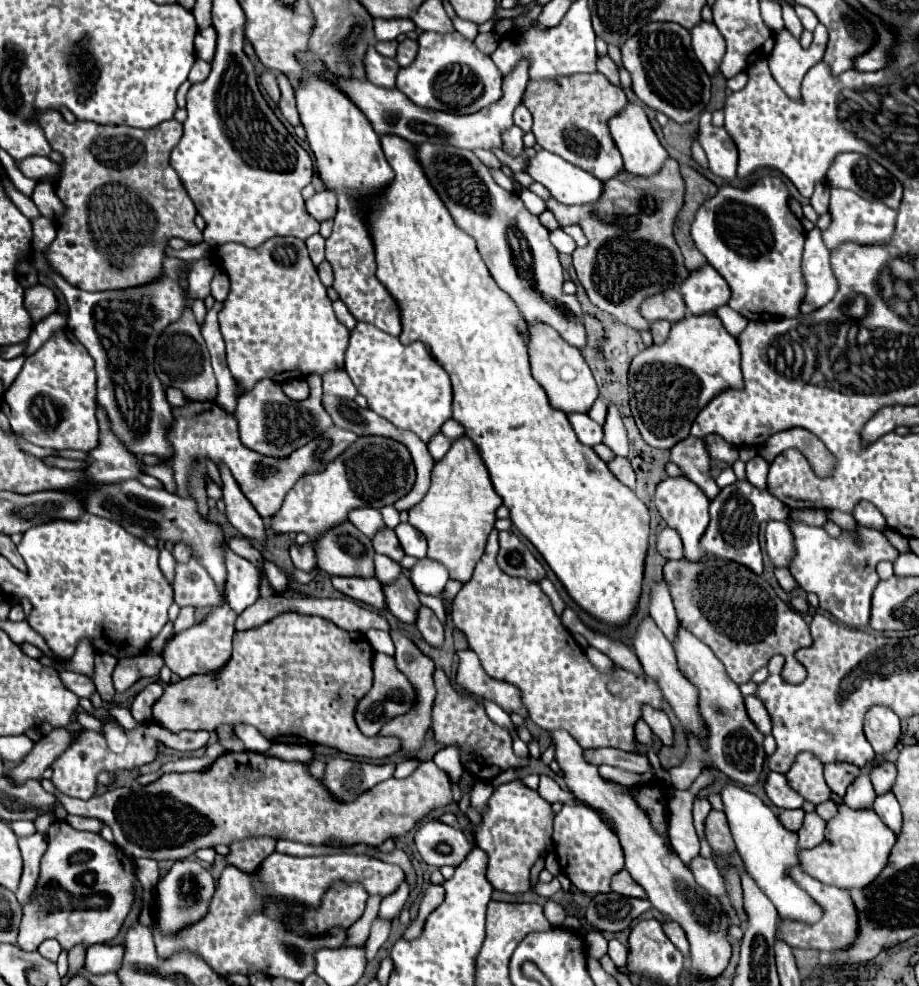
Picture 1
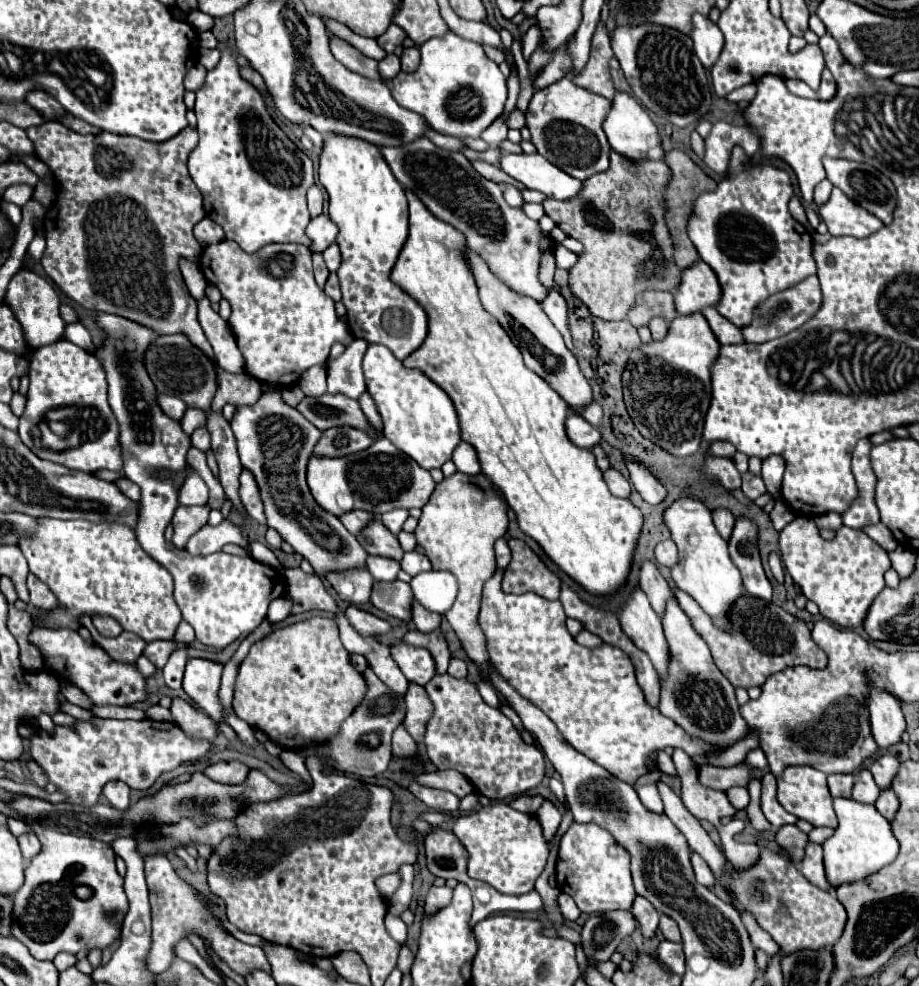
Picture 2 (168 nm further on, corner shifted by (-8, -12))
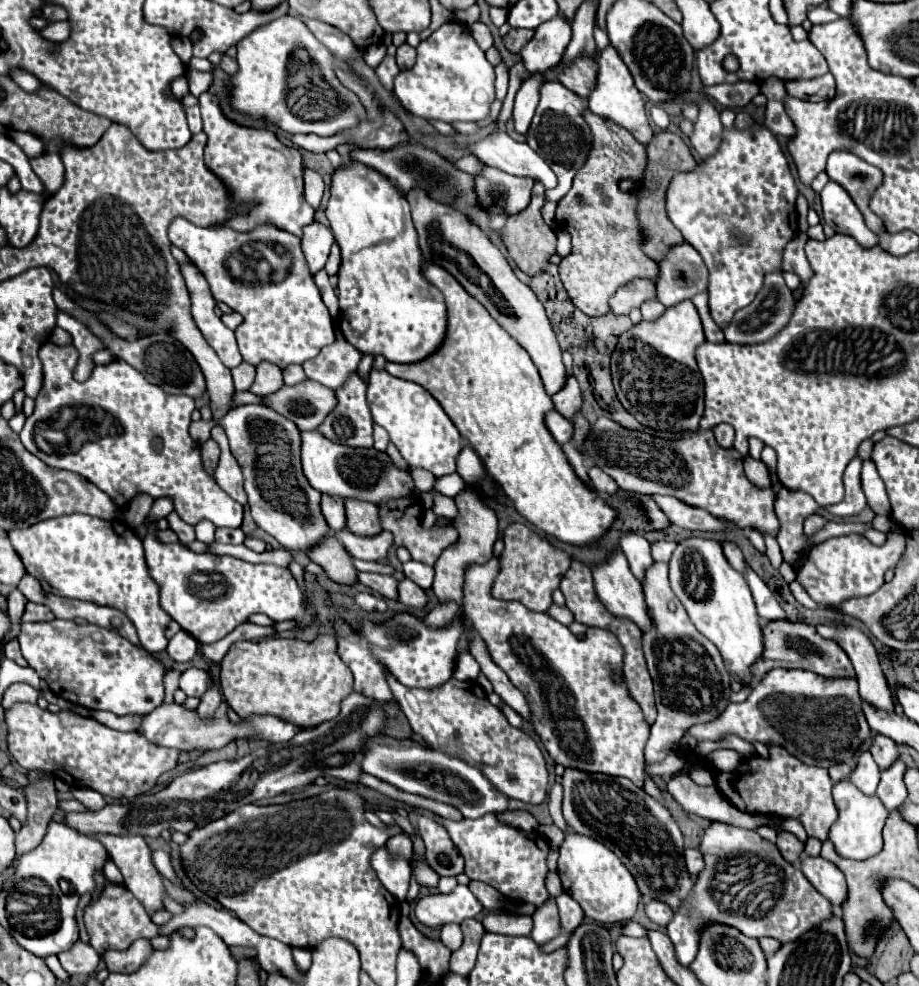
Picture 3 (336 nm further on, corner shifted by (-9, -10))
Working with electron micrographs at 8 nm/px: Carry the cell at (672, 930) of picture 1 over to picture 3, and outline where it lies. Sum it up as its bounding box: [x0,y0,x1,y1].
[645,900,675,928]

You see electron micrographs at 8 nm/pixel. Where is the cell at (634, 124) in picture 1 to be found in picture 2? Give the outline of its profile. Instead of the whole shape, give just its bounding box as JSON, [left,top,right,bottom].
[602,90,664,160]

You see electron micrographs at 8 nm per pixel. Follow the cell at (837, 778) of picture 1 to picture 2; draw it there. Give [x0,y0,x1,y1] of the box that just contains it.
[828,774,854,798]

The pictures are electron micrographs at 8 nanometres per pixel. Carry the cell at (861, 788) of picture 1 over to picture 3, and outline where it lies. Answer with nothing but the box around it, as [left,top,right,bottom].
[849,752,879,796]

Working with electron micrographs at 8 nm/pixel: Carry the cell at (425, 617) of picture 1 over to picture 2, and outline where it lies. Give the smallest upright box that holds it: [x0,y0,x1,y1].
[412,600,442,632]

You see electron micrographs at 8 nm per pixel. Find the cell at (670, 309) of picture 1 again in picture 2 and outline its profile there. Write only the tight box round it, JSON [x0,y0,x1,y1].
[628,292,676,326]

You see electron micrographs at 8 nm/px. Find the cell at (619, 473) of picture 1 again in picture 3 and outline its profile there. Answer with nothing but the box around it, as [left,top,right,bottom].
[589,466,619,496]

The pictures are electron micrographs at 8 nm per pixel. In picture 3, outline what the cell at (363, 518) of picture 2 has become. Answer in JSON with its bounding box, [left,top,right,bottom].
[321,496,347,532]

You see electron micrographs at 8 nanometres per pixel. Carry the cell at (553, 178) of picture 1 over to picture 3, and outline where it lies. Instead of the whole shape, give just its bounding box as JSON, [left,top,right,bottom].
[467,132,557,190]

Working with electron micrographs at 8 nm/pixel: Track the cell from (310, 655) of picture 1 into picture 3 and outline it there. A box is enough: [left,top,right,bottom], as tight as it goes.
[220,634,353,728]

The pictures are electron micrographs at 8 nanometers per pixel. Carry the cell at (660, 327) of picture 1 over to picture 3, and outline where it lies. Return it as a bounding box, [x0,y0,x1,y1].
[641,302,667,322]

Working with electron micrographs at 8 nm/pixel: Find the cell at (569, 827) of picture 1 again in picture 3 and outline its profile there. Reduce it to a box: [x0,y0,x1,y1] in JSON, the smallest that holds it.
[557,832,639,924]

